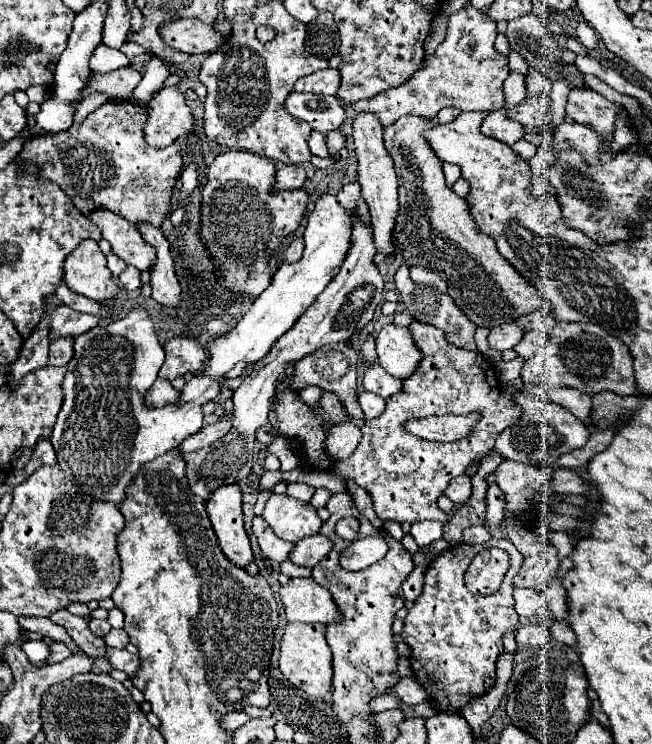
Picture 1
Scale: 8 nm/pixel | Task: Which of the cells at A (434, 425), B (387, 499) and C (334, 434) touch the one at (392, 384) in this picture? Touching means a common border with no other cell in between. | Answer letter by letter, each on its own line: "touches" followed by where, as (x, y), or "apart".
A: apart
B: touches (396, 392)
C: apart

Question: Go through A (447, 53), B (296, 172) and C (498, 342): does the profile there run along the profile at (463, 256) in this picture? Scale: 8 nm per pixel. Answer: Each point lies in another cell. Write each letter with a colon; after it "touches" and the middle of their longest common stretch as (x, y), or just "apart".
A: touches (411, 114)
B: apart
C: touches (502, 323)

